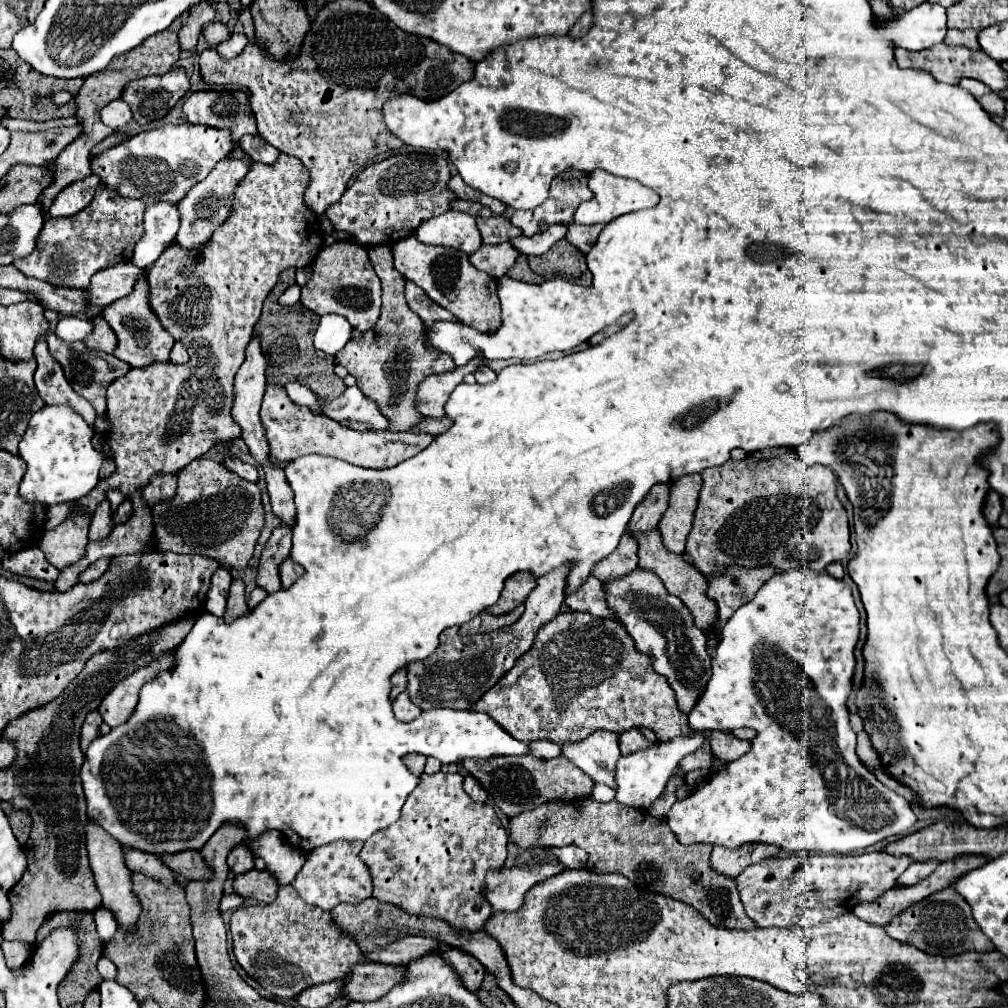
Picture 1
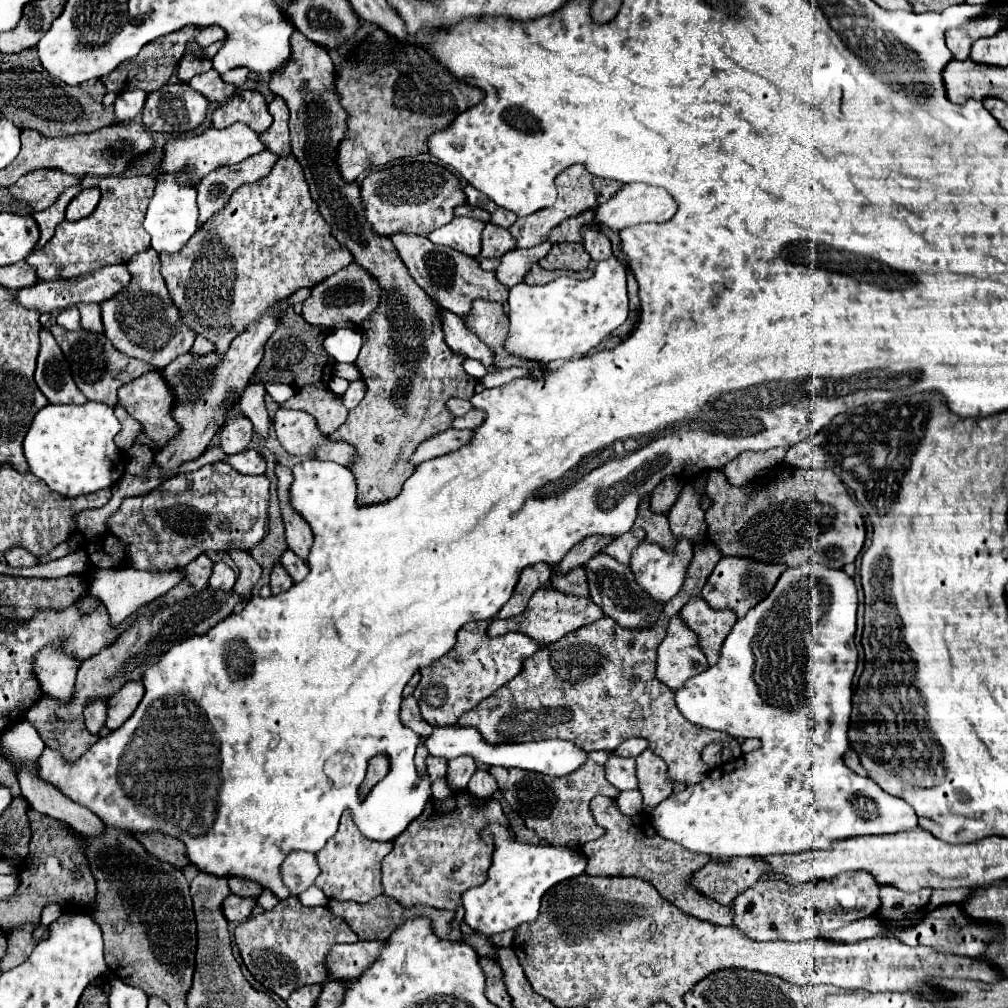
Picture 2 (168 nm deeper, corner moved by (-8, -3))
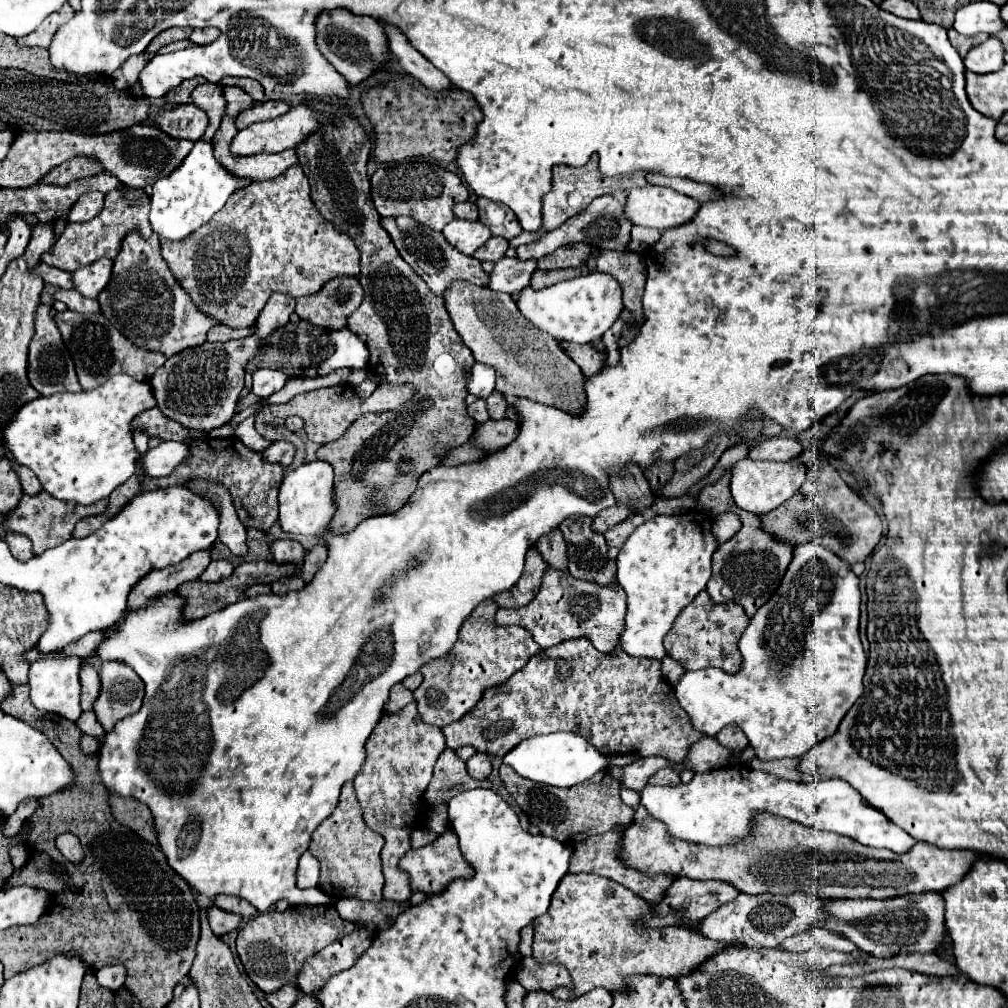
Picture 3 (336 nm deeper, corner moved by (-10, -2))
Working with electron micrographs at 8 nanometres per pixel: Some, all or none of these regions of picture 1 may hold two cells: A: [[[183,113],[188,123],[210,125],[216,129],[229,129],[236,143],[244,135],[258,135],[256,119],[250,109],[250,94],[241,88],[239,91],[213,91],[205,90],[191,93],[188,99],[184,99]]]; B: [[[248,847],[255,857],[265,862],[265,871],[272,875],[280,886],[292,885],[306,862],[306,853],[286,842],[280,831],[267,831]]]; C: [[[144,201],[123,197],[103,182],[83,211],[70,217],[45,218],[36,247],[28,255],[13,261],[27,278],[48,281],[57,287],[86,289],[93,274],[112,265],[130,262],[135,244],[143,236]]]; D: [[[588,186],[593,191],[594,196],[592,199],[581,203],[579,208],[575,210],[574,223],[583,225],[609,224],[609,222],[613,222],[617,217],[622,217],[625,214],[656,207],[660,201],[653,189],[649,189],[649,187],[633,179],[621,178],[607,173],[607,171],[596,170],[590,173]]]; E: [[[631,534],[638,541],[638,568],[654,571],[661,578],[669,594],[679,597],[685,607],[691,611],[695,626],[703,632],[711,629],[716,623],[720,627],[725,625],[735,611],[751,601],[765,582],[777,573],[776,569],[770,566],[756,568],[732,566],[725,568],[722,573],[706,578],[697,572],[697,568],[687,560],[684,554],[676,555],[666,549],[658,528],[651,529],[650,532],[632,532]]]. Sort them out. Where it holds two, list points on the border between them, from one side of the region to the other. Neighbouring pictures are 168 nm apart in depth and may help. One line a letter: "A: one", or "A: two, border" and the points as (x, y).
A: one
B: one
C: one
D: one
E: two, border (706, 578), (705, 593), (716, 606), (717, 622)

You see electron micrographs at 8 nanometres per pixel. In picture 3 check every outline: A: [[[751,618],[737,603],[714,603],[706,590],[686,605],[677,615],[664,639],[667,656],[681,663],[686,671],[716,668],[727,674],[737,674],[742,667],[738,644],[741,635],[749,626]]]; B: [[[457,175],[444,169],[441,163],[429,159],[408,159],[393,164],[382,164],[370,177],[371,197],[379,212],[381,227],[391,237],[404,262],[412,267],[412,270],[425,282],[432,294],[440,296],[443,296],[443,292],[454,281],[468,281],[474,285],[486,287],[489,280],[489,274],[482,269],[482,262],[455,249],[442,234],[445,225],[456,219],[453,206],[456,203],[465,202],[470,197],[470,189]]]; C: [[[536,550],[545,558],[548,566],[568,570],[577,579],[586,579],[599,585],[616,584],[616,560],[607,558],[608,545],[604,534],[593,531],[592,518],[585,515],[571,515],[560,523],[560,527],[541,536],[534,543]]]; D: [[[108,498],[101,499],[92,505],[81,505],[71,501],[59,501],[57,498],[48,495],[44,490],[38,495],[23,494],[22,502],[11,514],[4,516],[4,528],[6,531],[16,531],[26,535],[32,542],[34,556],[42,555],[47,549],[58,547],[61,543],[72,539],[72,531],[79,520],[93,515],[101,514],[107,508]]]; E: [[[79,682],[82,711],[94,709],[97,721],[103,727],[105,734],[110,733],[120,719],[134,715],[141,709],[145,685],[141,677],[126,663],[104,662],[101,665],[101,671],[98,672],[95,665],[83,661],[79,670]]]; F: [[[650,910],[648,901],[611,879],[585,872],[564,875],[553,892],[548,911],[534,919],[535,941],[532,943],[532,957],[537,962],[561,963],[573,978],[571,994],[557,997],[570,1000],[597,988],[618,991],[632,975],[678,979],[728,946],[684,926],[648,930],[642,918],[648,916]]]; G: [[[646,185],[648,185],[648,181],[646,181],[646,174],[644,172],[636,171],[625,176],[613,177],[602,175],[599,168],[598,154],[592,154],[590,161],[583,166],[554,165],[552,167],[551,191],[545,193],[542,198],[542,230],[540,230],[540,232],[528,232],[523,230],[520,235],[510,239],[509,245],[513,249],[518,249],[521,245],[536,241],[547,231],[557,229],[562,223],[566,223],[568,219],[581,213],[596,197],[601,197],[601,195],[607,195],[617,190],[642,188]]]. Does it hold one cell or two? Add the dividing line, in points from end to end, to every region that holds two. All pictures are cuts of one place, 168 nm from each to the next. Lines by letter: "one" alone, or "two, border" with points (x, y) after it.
A: one
B: two, border (380, 217), (409, 215), (422, 224), (426, 224), (441, 232)
C: two, border (559, 528), (565, 544), (567, 569)
D: one
E: two, border (98, 672), (99, 691), (92, 704), (92, 708)
F: one
G: one

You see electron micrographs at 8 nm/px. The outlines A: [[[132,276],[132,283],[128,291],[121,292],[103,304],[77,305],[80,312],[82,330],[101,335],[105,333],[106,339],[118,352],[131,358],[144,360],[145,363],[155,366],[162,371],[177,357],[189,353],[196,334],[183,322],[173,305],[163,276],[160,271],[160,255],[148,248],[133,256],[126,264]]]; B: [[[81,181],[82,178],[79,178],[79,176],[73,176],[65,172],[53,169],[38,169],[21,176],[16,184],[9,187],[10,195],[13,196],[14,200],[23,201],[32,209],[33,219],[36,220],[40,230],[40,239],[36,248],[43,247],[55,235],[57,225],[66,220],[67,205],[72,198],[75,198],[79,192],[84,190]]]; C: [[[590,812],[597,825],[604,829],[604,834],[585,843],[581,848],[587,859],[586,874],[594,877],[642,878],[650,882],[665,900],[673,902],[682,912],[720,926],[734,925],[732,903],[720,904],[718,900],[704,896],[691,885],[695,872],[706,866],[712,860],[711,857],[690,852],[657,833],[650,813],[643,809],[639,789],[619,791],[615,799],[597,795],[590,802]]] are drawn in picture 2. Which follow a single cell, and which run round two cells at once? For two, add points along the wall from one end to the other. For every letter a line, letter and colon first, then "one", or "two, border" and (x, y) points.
A: two, border (100, 305), (101, 323), (104, 332)
B: two, border (80, 183), (68, 186), (52, 203), (32, 213)
C: two, border (614, 799), (614, 803), (628, 815), (643, 811)

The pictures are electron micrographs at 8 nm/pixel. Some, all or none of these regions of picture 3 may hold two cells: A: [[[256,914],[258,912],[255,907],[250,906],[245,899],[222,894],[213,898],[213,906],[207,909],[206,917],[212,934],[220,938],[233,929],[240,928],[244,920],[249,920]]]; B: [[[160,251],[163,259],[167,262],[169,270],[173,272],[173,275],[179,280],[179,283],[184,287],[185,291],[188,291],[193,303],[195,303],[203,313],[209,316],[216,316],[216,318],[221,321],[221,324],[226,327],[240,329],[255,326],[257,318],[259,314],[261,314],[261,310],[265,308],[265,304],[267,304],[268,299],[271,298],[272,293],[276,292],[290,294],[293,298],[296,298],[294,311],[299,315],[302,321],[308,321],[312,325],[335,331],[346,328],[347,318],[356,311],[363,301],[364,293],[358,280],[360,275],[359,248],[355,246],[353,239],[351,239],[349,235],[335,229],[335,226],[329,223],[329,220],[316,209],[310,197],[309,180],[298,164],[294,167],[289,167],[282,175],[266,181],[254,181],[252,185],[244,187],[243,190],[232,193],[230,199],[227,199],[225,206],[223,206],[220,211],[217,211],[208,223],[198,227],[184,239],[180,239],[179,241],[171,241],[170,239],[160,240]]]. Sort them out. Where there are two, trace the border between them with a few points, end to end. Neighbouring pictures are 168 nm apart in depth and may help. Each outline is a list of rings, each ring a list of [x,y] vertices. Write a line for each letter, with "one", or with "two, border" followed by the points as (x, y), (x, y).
A: two, border (213, 906), (238, 914), (244, 919)
B: two, border (357, 278), (347, 275), (335, 277), (317, 292), (296, 298)

